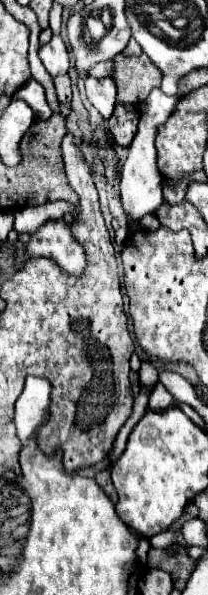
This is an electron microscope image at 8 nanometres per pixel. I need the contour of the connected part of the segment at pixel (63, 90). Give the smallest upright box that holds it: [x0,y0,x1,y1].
[53,75,71,107]

